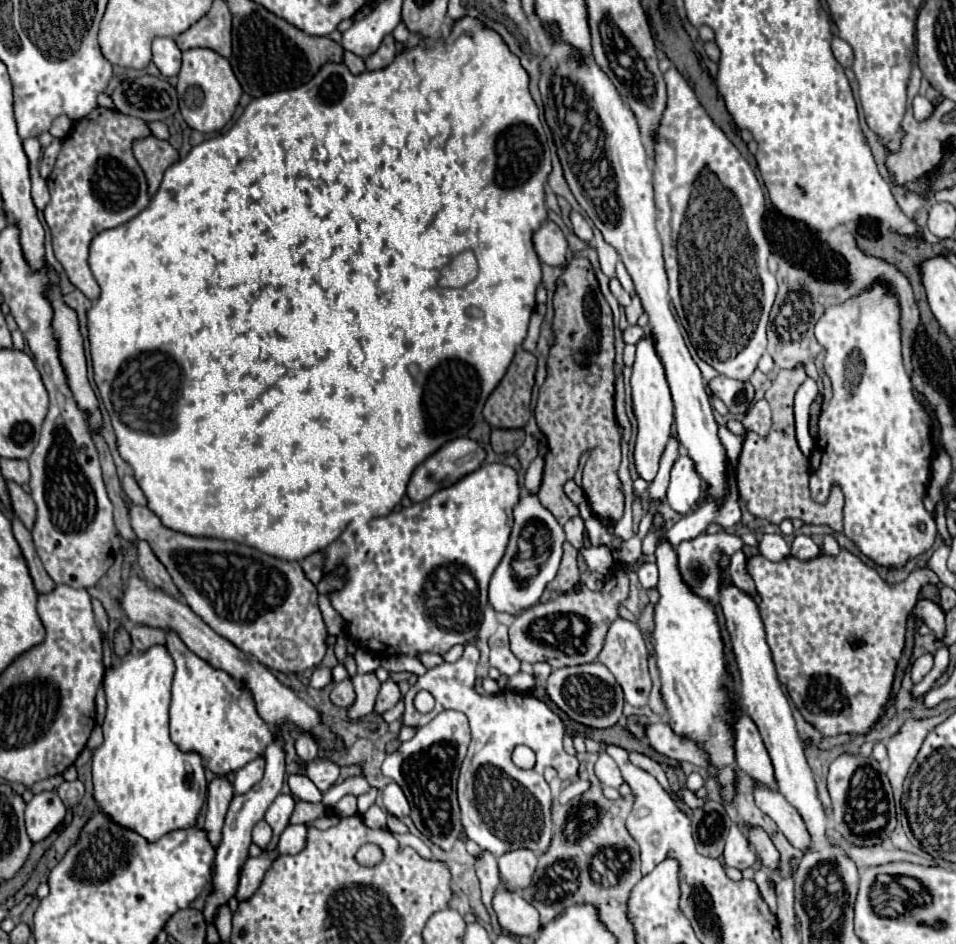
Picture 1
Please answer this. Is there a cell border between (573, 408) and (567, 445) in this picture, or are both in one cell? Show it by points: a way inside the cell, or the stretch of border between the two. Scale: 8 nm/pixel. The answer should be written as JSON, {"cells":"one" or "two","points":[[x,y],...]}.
{"cells":"one","points":[[573,427]]}

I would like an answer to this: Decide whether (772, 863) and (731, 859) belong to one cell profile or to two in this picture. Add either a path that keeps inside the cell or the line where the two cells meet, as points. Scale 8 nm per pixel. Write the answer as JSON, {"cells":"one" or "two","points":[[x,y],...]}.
{"cells":"two","points":[[745,830],[746,835],[748,836],[750,847],[754,850],[754,853],[757,855],[758,865]]}

